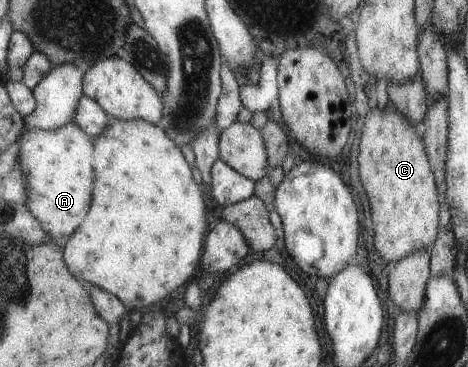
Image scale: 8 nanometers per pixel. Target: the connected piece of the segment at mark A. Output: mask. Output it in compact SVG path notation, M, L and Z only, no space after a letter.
M70 121L52 130L26 129L17 142L28 212L42 225L48 238L64 245L83 223L92 196L93 137Z

